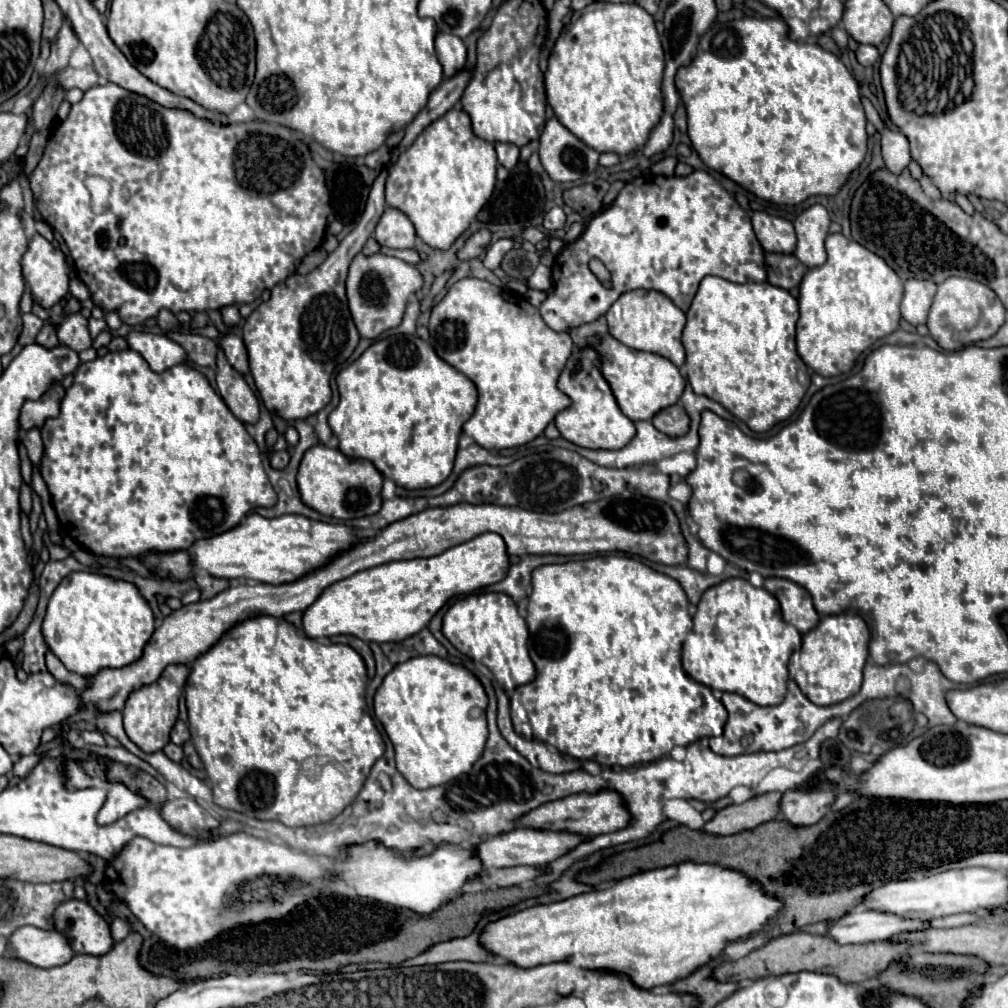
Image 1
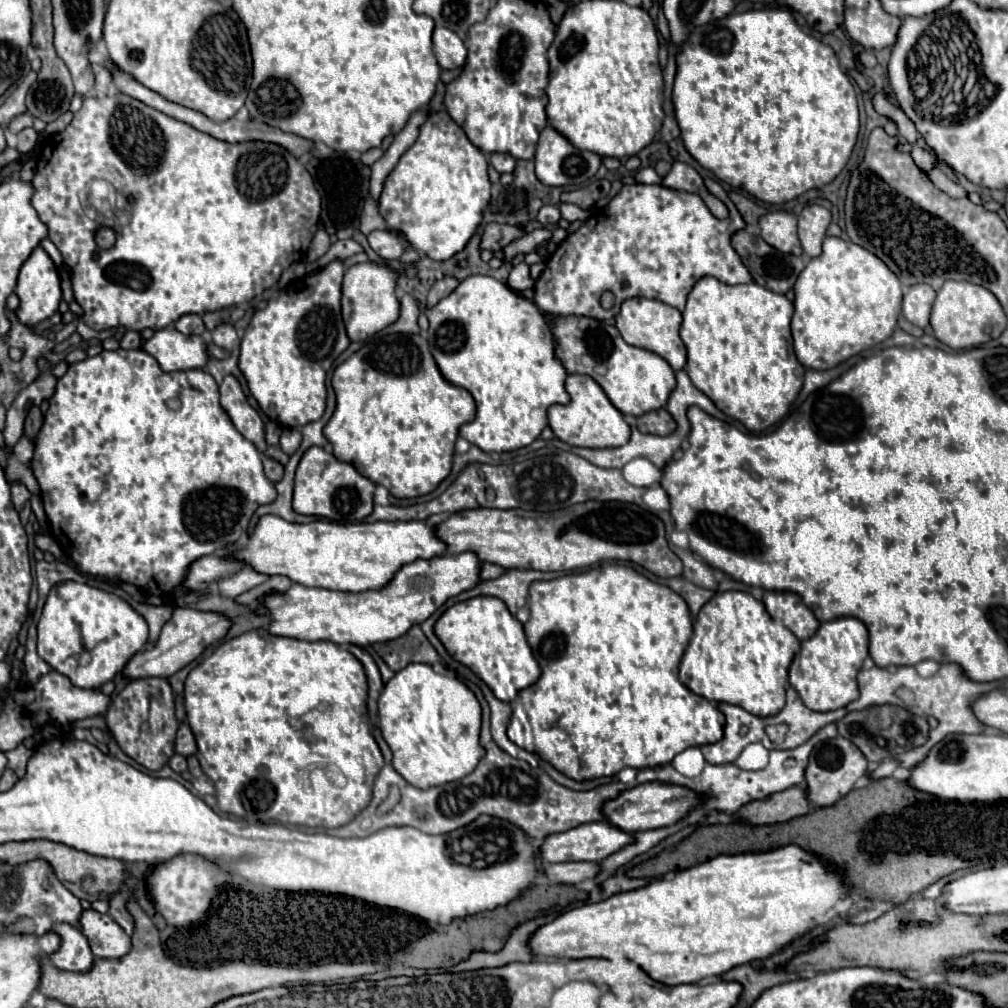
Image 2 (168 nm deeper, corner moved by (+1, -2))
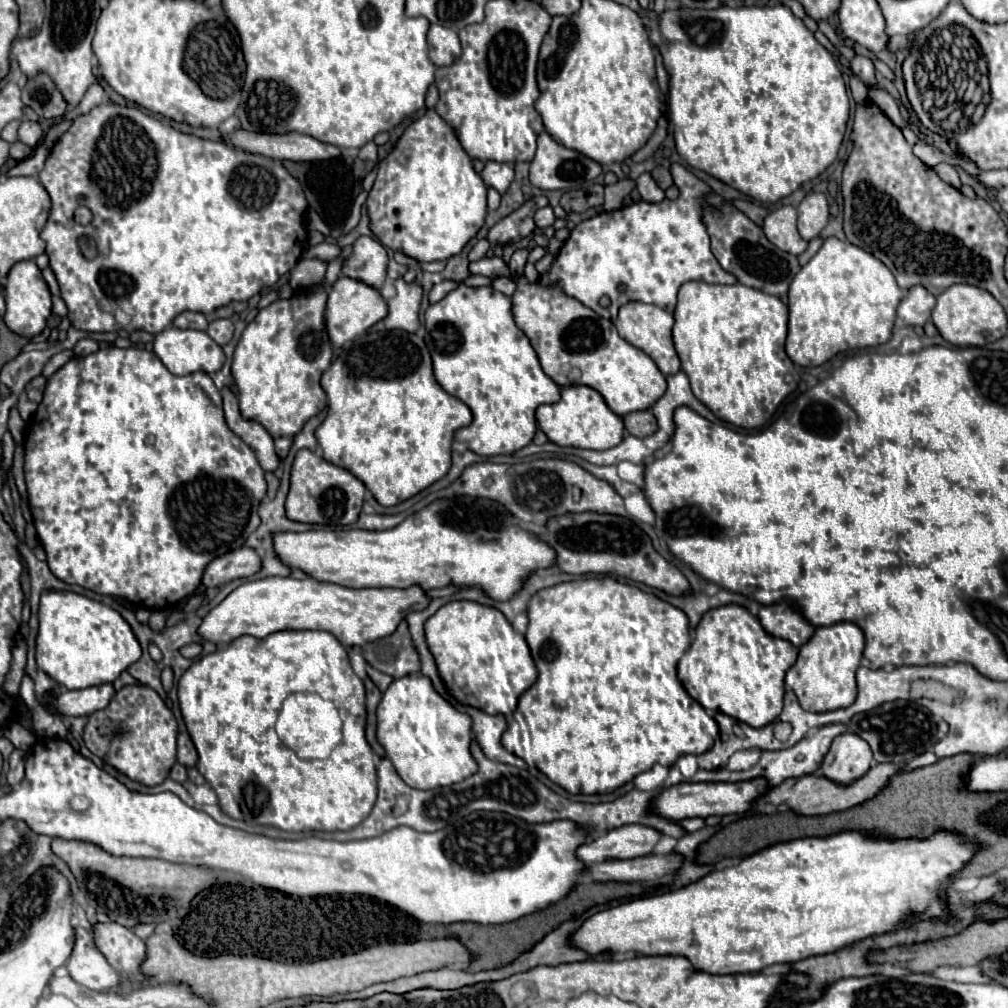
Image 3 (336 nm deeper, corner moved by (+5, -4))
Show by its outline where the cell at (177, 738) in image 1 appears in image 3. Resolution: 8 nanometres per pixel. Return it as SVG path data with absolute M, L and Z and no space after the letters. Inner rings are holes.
M181 732L177 736L177 762L181 762L183 766L195 766L197 762L197 750L187 732Z

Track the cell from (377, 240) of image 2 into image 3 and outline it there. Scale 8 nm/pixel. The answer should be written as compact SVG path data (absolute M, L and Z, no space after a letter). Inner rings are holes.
M359 236L355 240L353 254L345 260L343 276L363 280L373 288L381 288L387 270L387 250L383 244L371 236Z

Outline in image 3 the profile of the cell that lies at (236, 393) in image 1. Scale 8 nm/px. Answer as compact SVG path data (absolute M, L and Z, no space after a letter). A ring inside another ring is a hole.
M223 388L221 396L223 396L225 420L227 420L227 426L231 428L231 432L235 432L255 452L263 470L275 470L279 466L279 458L275 454L271 434L259 422L245 420L241 416L237 398L233 396L233 392L229 388Z

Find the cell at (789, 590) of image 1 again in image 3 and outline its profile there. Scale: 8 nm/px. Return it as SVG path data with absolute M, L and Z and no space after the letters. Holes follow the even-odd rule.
M771 604L771 606L761 606L759 610L759 620L761 626L777 638L789 640L793 646L803 646L815 632L815 626L809 624L803 614L799 614L795 608L789 604Z

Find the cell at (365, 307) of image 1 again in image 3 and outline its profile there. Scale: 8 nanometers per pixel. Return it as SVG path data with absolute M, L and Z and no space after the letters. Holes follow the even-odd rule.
M339 276L339 280L335 280L335 284L331 286L327 298L325 322L327 322L329 338L335 348L363 334L373 324L383 320L383 316L387 316L387 302L377 288L367 288L367 284L363 284L361 280L347 280L347 276Z

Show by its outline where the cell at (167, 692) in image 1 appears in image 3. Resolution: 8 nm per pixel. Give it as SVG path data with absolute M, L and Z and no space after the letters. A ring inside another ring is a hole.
M133 684L123 686L107 708L89 716L83 740L93 754L127 774L131 780L137 780L145 786L155 786L167 778L171 766L175 764L177 722L173 712L153 688L147 688L145 684Z

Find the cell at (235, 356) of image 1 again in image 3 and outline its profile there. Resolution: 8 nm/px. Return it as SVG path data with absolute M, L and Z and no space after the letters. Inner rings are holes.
M213 320L207 328L207 334L219 344L225 346L233 338L233 322L231 320Z

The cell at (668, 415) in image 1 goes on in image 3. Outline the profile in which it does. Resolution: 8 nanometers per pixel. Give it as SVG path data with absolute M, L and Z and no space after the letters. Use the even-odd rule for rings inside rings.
M643 410L643 412L633 412L623 416L625 422L625 430L633 436L651 436L657 432L657 424L655 424L655 416L651 410Z

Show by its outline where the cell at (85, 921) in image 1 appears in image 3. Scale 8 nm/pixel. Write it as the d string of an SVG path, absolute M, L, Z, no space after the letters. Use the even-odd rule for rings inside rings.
M97 922L91 930L95 946L107 962L125 978L131 978L135 982L141 982L143 976L139 972L139 966L145 958L145 942L133 934L133 930L123 928L117 922Z

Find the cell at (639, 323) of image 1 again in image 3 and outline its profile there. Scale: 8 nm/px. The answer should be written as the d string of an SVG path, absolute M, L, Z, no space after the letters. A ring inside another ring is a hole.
M627 302L625 306L619 308L619 318L615 322L619 336L623 340L627 340L629 344L633 344L635 348L643 350L647 356L651 356L653 362L659 366L659 370L665 376L681 370L681 360L675 352L673 336L671 336L673 324L675 324L675 318L673 318L671 312L667 312L665 308L659 308L655 304L645 304L645 302Z

